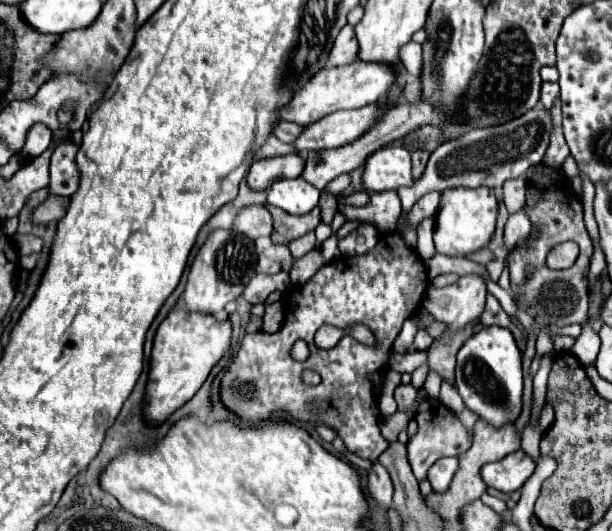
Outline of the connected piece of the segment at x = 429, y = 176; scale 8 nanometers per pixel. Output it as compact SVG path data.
M542 107L530 109L526 115L512 119L502 125L484 127L484 129L470 129L462 137L454 141L446 141L438 145L438 149L432 151L426 171L422 177L410 185L400 187L396 193L402 201L402 211L410 211L412 205L430 191L446 191L454 187L490 187L496 191L498 201L502 199L502 183L506 179L516 179L526 173L530 165L536 165L542 161L548 141L550 141L552 121L550 113Z

